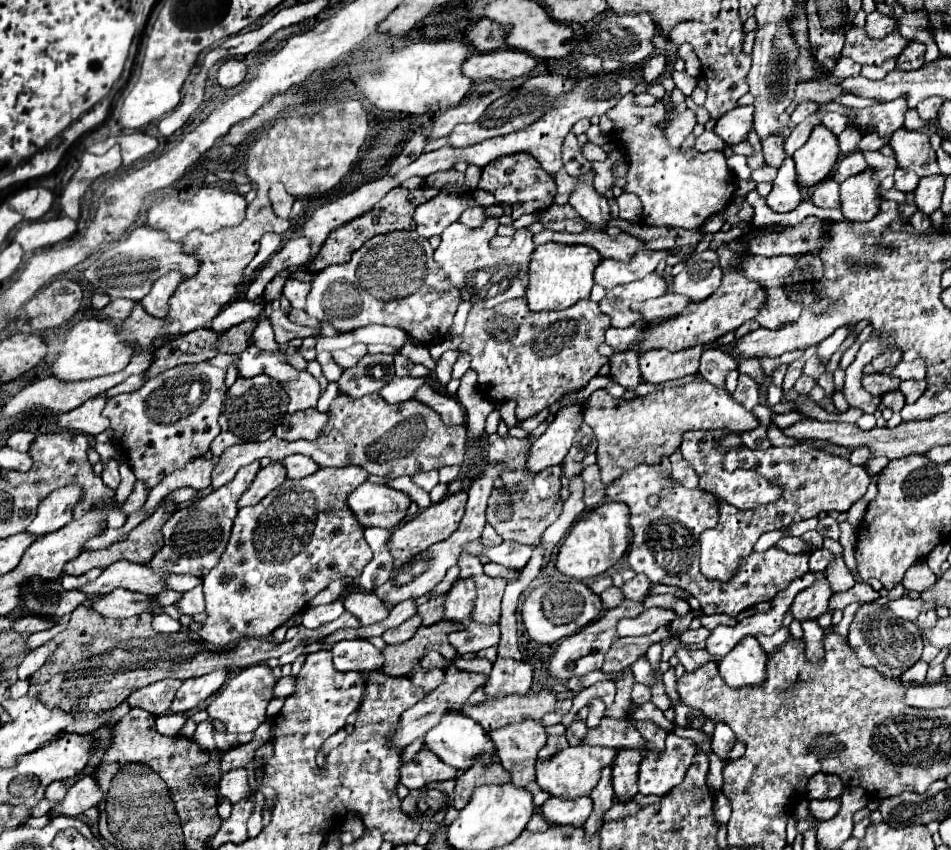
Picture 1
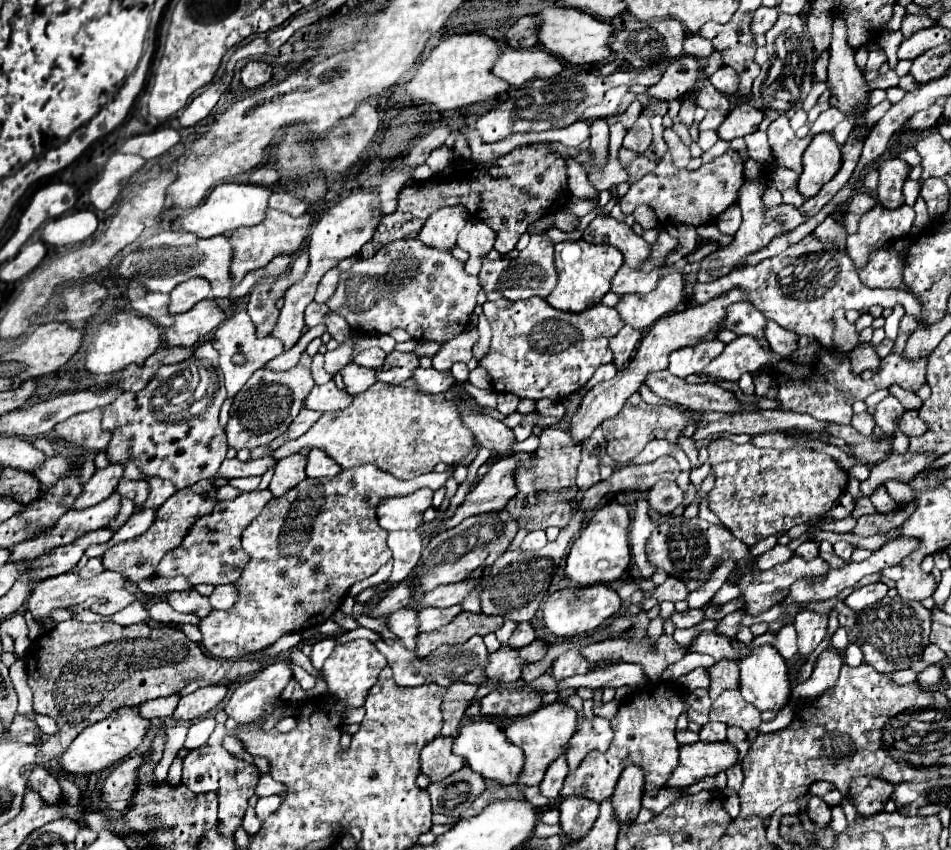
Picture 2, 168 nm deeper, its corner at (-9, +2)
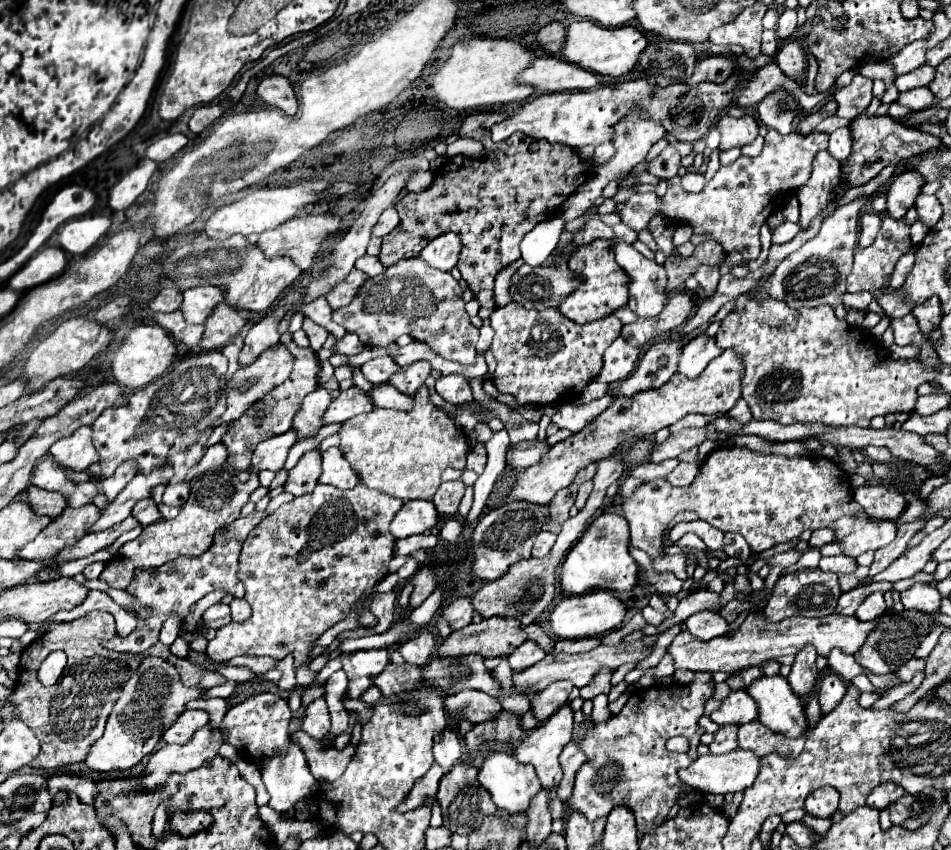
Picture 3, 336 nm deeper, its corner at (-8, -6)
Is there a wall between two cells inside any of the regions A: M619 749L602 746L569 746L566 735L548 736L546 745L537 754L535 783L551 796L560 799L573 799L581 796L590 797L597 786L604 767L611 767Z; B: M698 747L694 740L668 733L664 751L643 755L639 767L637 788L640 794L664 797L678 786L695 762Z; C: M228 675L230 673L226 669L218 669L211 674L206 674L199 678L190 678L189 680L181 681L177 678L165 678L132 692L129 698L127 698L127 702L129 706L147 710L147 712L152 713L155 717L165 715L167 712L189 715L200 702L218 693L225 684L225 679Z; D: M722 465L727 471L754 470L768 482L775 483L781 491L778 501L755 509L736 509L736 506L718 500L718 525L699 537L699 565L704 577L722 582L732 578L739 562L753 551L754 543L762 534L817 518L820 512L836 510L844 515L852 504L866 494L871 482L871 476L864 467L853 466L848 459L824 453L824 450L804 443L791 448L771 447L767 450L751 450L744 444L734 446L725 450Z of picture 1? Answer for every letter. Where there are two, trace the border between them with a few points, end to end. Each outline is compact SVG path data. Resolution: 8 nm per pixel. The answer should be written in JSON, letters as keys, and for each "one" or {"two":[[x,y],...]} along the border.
{"A":{"two":[[568,745],[563,746],[548,758],[537,759]]},"B":"one","C":{"two":[[183,681],[171,699],[168,711]]},"D":"one"}

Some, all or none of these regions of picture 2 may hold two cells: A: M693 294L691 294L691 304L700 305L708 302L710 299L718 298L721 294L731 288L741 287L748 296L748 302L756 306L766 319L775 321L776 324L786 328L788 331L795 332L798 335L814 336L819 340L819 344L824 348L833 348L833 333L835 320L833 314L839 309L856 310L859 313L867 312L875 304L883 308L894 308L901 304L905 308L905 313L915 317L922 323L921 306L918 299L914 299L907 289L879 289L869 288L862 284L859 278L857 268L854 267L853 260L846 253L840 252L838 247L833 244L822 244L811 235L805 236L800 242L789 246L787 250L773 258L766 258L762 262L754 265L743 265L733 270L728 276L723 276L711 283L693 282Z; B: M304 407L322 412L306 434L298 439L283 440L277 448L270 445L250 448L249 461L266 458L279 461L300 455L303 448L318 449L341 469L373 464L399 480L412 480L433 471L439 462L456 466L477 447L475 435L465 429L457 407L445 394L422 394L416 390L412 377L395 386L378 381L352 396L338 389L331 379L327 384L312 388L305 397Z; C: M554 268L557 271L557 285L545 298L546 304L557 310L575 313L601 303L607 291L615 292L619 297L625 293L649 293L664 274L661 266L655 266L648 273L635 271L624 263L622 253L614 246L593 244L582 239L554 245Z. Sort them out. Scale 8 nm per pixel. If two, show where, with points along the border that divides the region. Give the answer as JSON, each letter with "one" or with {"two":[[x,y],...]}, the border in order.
{"A":"one","B":{"two":[[351,396],[349,403],[344,408],[322,413]]},"C":{"two":[[624,263],[609,280],[610,290]]}}

